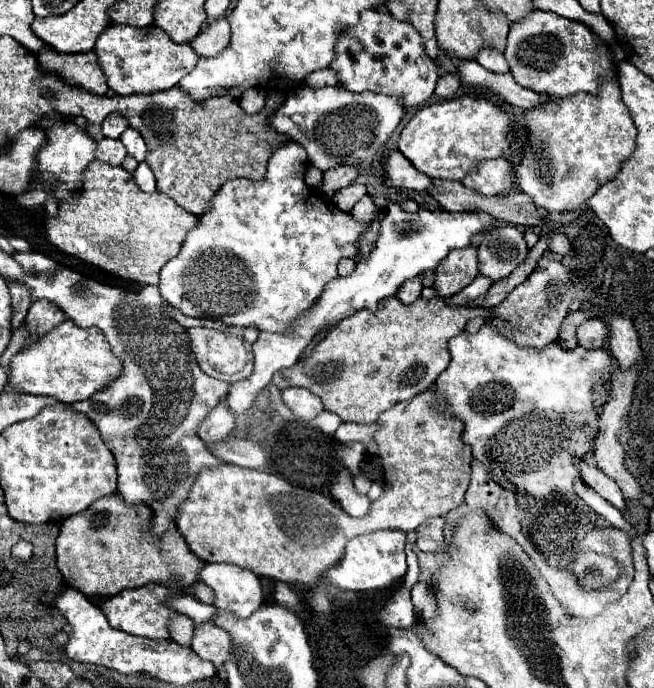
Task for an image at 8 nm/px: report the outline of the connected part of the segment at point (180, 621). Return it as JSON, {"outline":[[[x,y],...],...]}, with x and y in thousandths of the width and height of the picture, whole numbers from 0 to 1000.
{"outline":[[[278,891],[266,894],[260,903],[260,929],[266,935],[275,935],[278,940],[291,940],[294,932],[294,920],[297,920],[297,903]]]}

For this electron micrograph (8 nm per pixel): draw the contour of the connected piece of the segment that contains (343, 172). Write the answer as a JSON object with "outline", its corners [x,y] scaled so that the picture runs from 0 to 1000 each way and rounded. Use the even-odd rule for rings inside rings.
{"outline":[[[520,240],[520,243],[511,243],[505,249],[495,249],[492,254],[492,272],[489,278],[495,283],[502,283],[502,289],[520,278],[523,272],[532,272],[535,266],[541,266],[541,260],[547,257],[547,243],[535,243],[535,240]]]}

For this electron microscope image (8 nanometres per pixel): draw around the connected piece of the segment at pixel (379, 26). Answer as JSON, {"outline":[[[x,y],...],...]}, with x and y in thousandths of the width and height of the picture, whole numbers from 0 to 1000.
{"outline":[[[560,13],[541,39],[529,39],[514,60],[514,86],[505,100],[514,103],[520,124],[538,135],[572,132],[602,138],[624,156],[645,153],[664,135],[670,94],[651,83],[645,51],[624,31],[609,31],[593,16]]]}

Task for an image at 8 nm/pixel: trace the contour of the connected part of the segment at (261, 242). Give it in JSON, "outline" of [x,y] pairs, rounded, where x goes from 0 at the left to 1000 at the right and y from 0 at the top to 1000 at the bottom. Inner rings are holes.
{"outline":[[[434,208],[419,217],[401,263],[346,263],[324,289],[321,307],[306,315],[306,327],[284,342],[275,368],[248,388],[245,429],[291,461],[318,461],[367,475],[388,472],[410,484],[440,484],[456,458],[480,446],[498,411],[517,403],[517,379],[544,374],[544,350],[566,327],[535,318],[535,310],[517,307],[517,301],[489,289],[486,278],[474,278],[465,266],[468,246],[465,214]]]}

